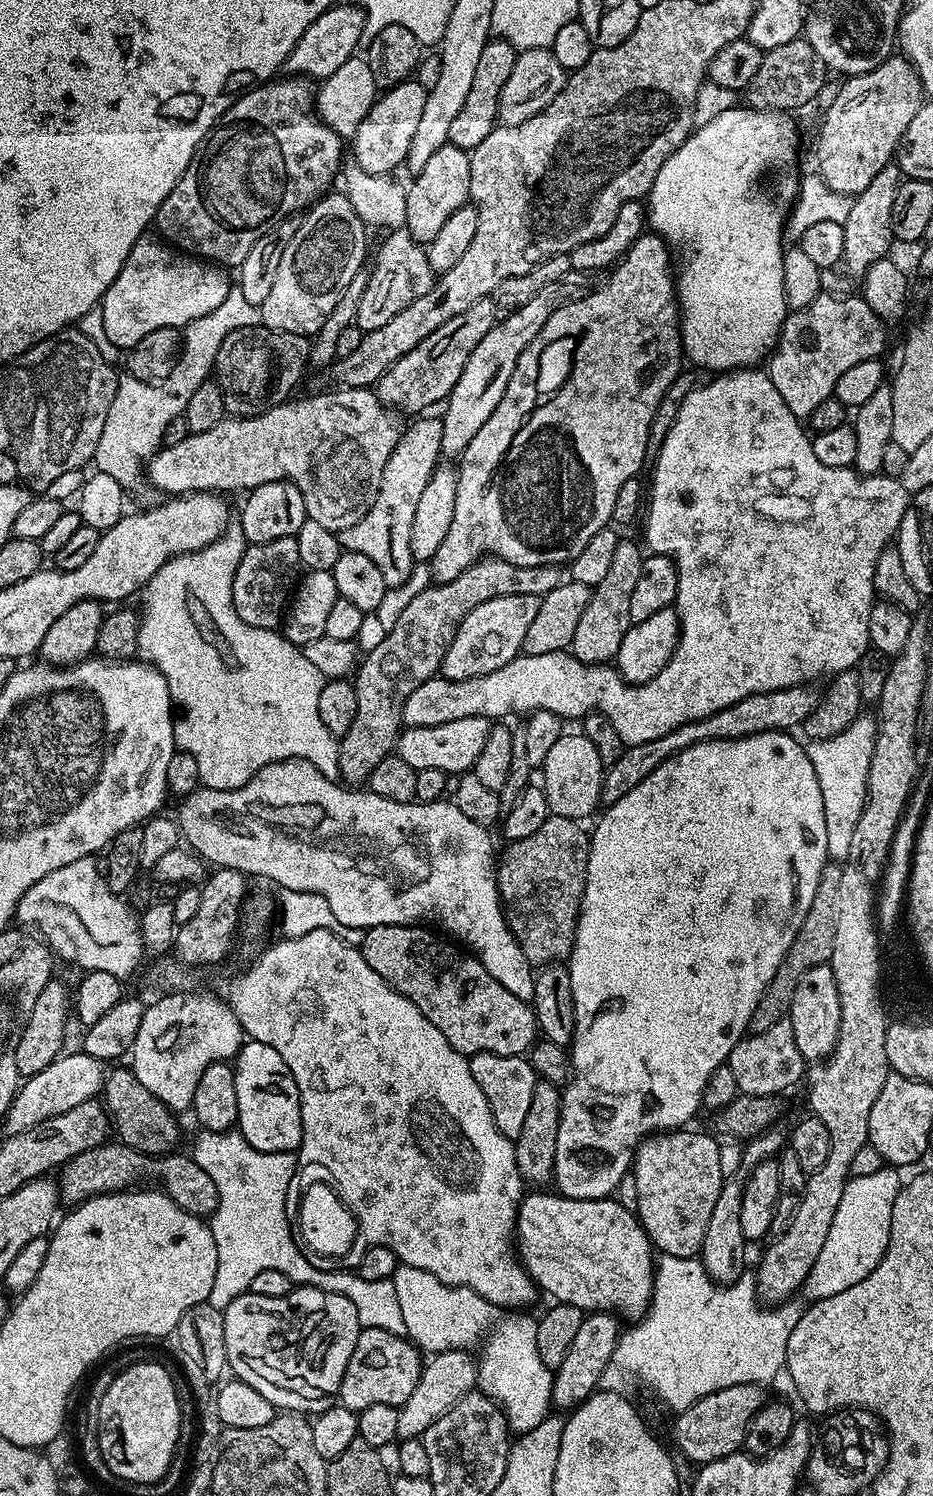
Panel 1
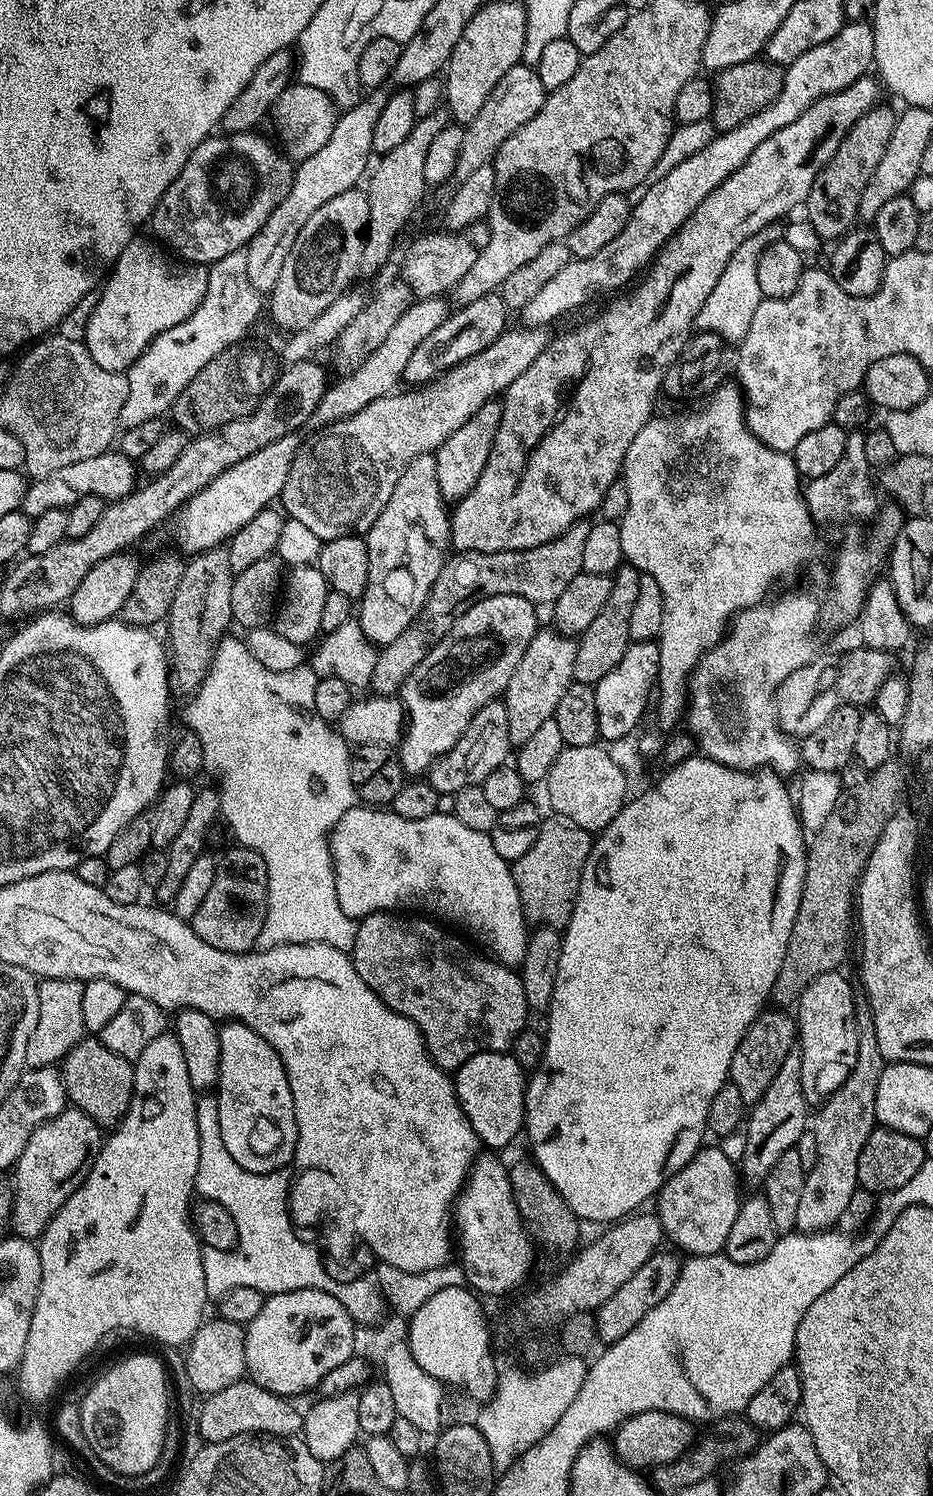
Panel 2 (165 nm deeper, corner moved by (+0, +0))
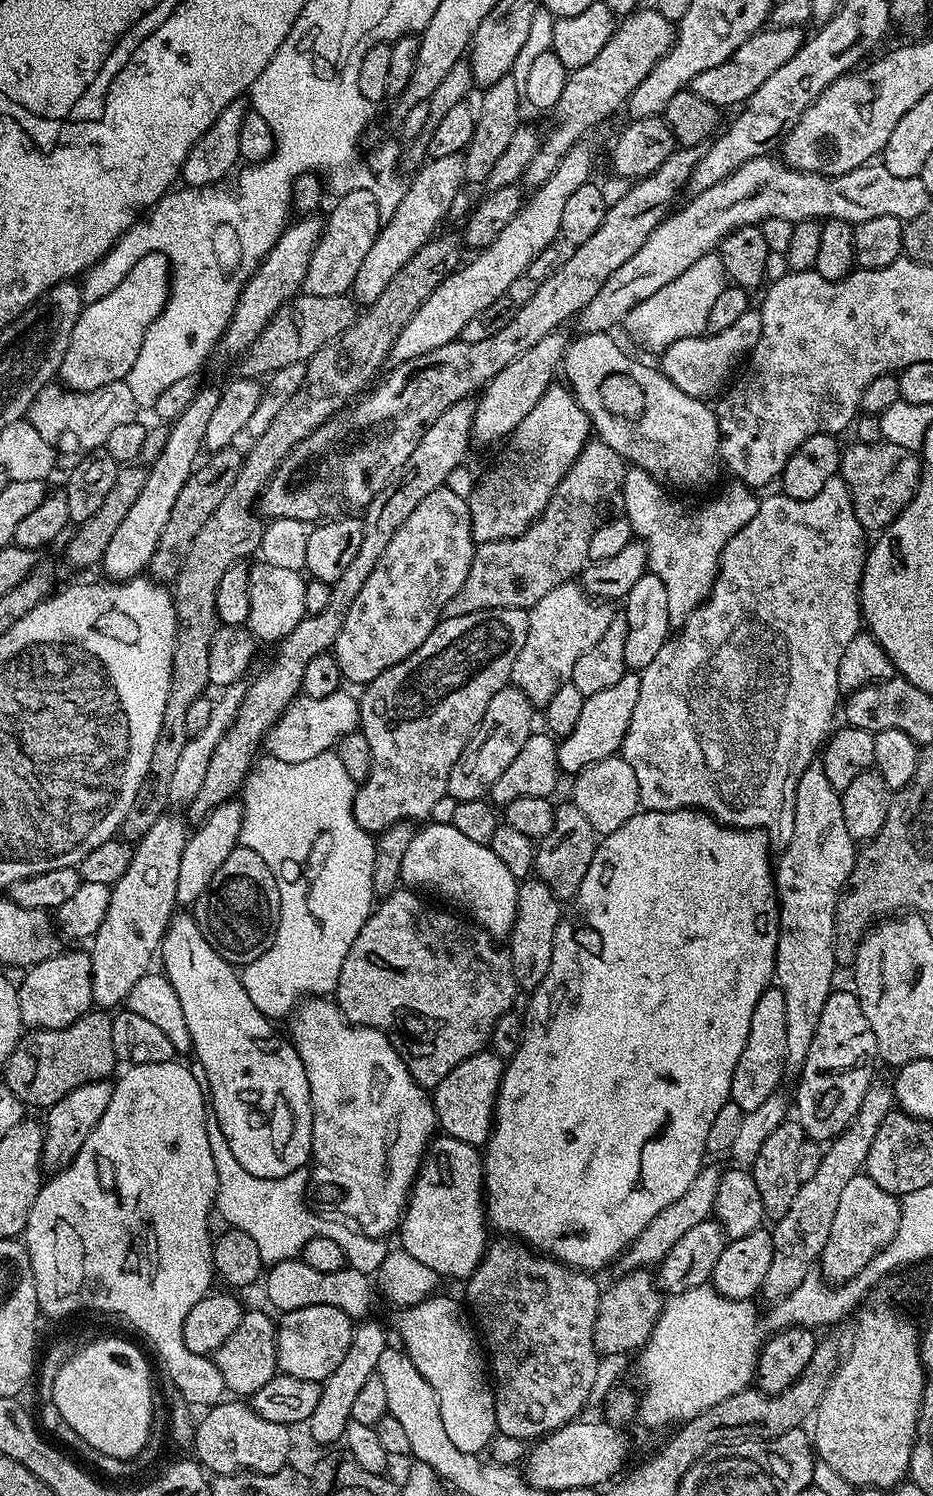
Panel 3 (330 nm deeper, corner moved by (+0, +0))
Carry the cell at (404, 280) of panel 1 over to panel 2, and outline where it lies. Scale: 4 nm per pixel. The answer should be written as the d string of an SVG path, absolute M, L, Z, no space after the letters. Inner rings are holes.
M483 219L457 232L439 231L428 232L425 236L418 237L404 256L402 279L410 286L413 297L441 297L443 294L451 293L456 284L462 282L462 278L466 278L470 266L474 266L482 250L486 250L486 242L490 242L490 230Z

